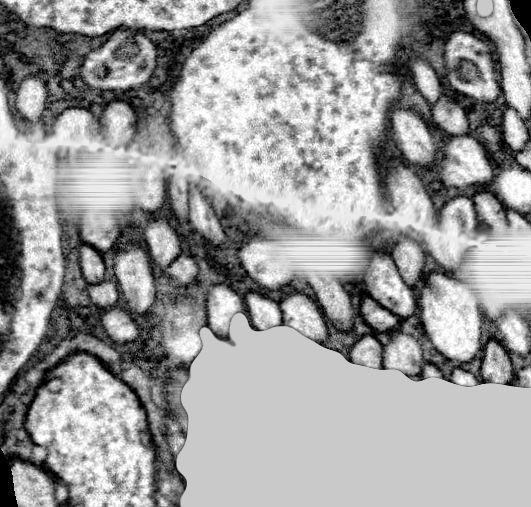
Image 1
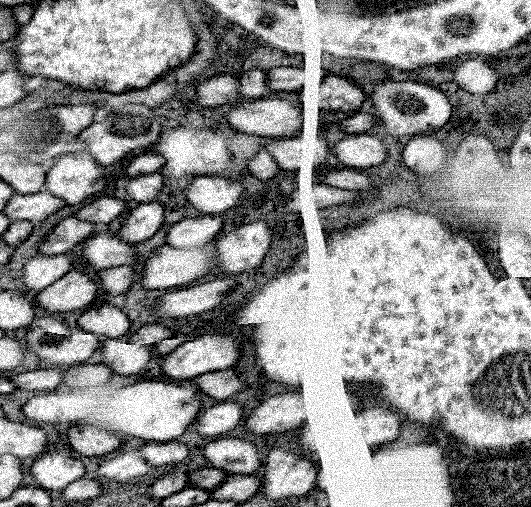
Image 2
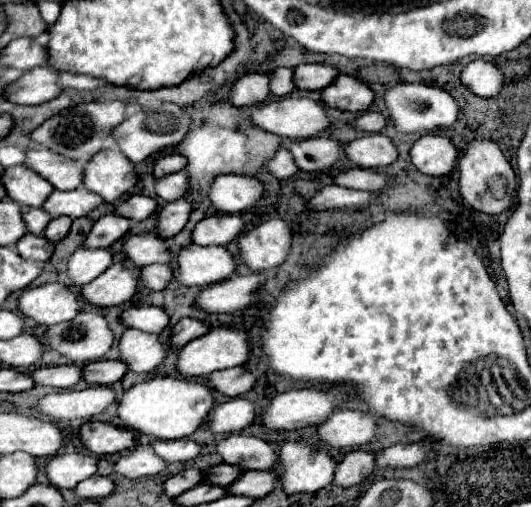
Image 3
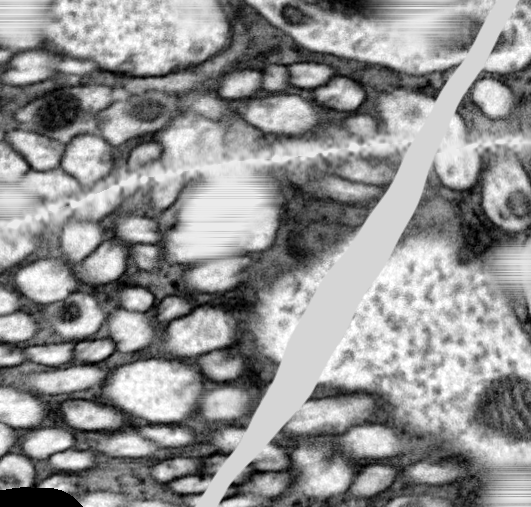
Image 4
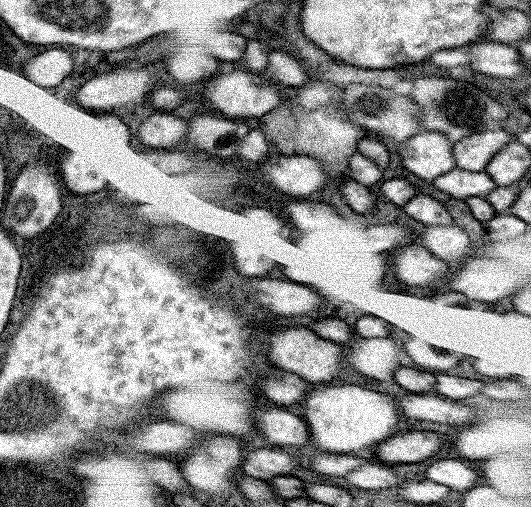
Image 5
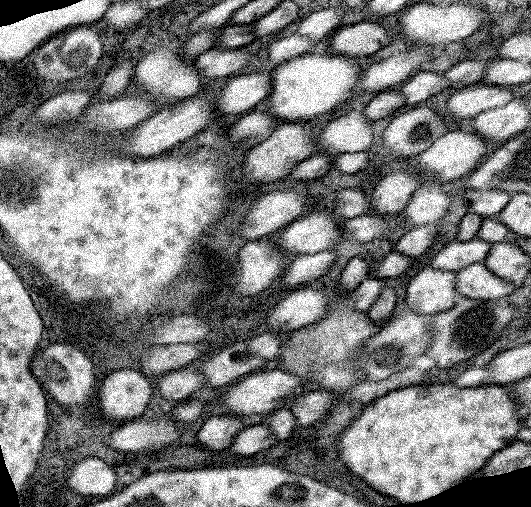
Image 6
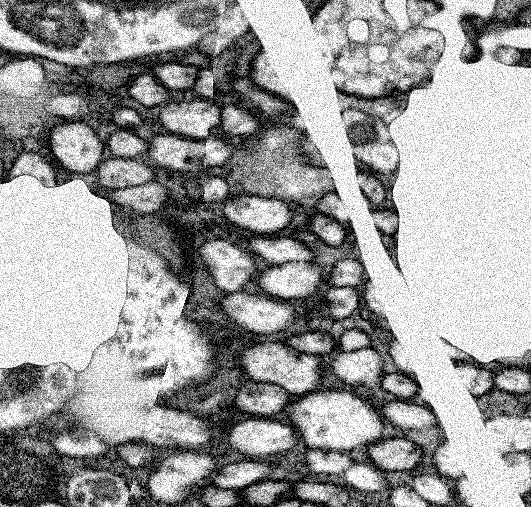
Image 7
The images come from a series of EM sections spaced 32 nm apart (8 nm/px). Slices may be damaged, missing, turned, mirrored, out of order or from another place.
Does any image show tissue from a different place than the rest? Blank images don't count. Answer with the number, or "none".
none

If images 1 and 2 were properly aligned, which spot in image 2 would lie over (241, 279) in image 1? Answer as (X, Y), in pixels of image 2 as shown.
(235, 218)

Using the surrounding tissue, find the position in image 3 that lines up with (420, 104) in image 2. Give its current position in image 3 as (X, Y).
(427, 104)

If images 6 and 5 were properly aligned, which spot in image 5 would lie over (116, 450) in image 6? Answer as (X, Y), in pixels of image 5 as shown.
(78, 87)

